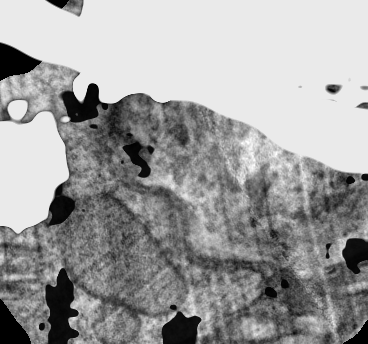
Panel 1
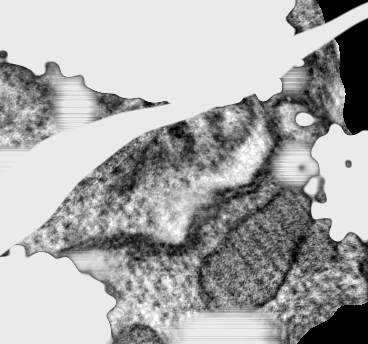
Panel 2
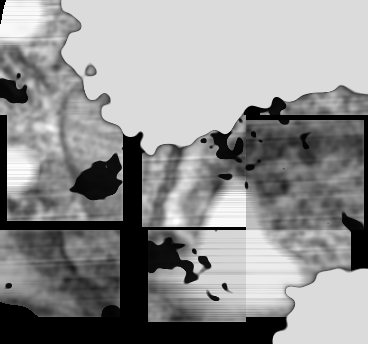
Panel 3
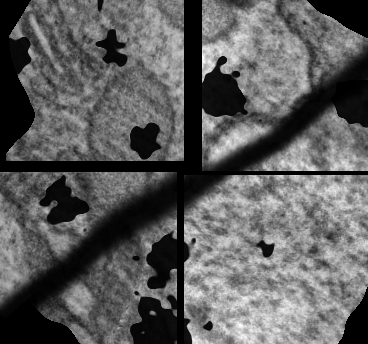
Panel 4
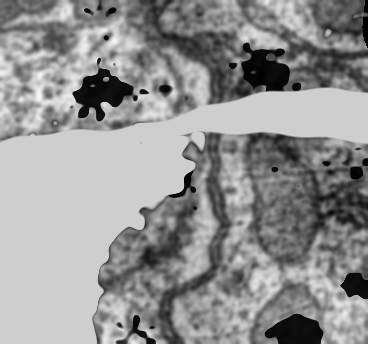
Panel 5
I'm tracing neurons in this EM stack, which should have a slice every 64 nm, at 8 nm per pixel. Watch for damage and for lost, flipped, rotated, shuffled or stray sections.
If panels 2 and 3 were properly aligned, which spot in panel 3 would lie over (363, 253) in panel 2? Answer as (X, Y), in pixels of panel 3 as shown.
(15, 212)

